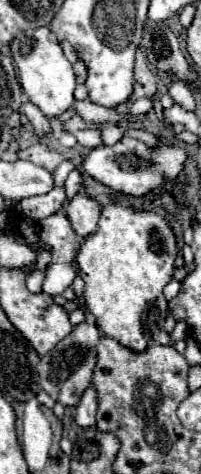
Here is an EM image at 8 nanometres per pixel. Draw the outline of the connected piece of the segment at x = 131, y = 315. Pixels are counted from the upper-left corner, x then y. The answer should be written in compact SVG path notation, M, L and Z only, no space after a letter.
M110 203L102 207L98 229L84 239L76 261L80 265L80 275L86 283L84 301L104 335L120 341L124 347L134 351L144 351L158 339L168 313L168 301L162 289L166 287L166 283L172 281L176 253L176 235L162 215L120 203Z

